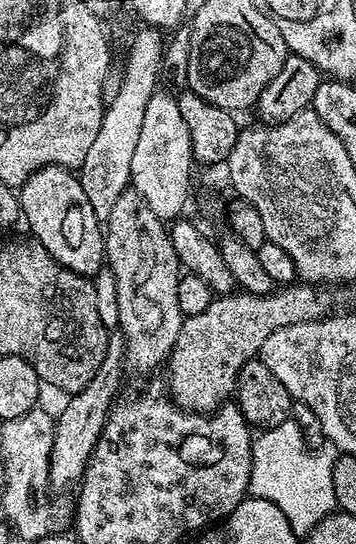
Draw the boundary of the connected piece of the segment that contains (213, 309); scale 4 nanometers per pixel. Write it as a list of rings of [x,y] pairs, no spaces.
[[[307,283],[285,285],[266,295],[233,291],[217,296],[210,303],[210,307],[206,307],[206,311],[185,317],[172,354],[166,362],[169,385],[167,388],[170,390],[172,400],[181,410],[191,411],[193,414],[208,412],[211,414],[219,409],[235,394],[236,377],[240,373],[240,368],[259,354],[262,343],[266,343],[266,339],[270,339],[274,331],[294,323],[319,321],[320,318],[329,316],[331,309],[328,308],[332,305],[332,297],[328,293],[331,292],[321,291],[317,286]]]

